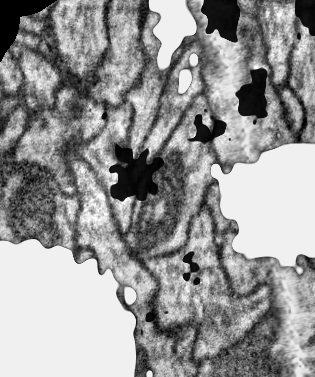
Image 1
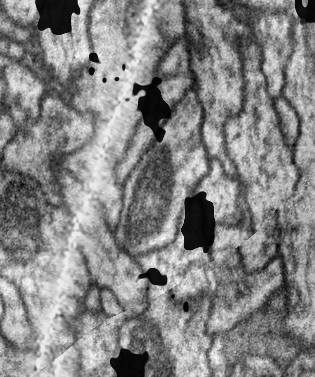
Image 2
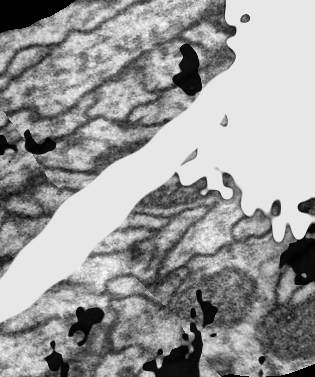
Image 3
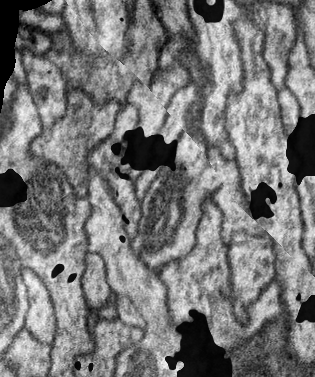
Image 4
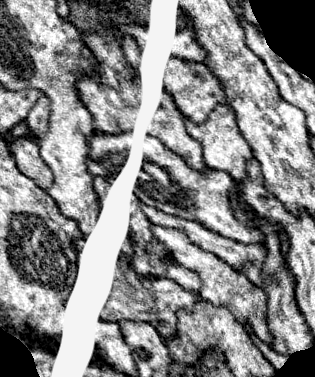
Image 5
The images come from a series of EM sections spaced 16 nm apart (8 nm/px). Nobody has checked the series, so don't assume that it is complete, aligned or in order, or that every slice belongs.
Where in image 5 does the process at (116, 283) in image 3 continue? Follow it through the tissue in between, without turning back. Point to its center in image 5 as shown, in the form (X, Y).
(151, 258)

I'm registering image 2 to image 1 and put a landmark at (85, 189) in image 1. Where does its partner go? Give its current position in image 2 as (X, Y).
(72, 200)

